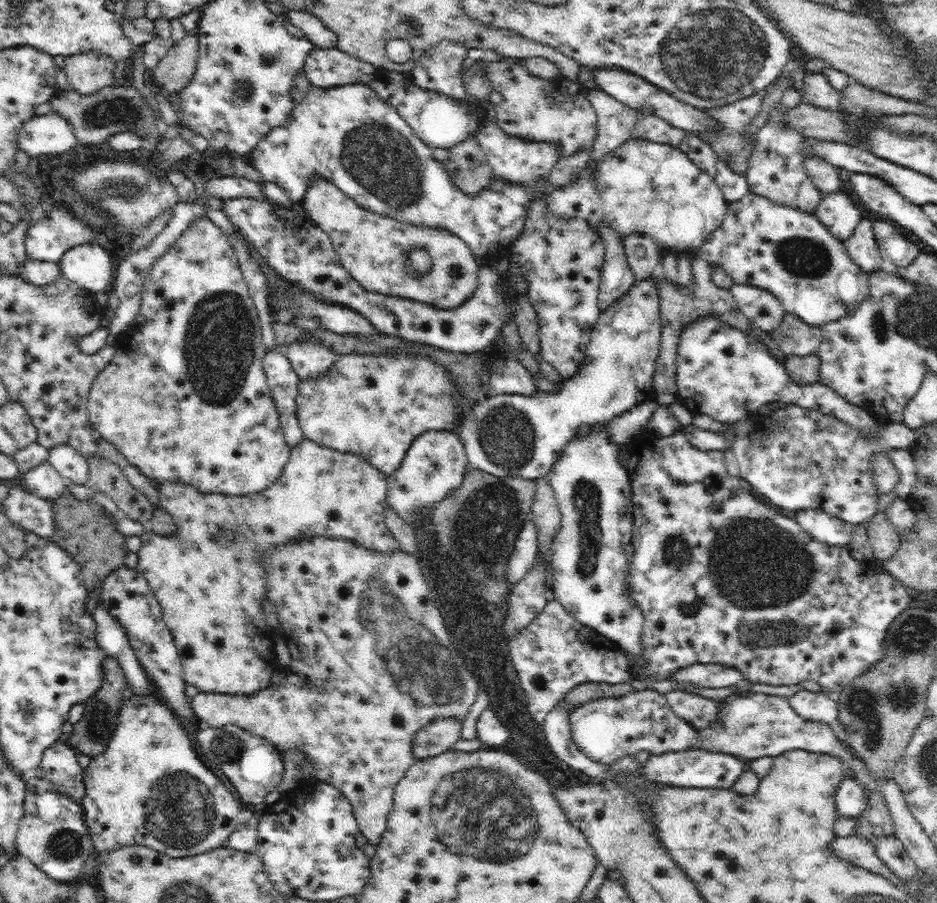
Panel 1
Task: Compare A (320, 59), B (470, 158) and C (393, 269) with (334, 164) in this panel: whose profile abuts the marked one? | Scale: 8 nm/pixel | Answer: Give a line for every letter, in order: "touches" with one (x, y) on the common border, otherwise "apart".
A: touches (339, 85)
B: touches (459, 188)
C: touches (389, 216)

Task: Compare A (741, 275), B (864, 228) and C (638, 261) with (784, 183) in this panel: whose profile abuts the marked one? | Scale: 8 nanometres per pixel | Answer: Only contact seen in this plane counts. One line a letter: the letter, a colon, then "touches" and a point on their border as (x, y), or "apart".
A: touches (780, 204)
B: apart
C: apart

